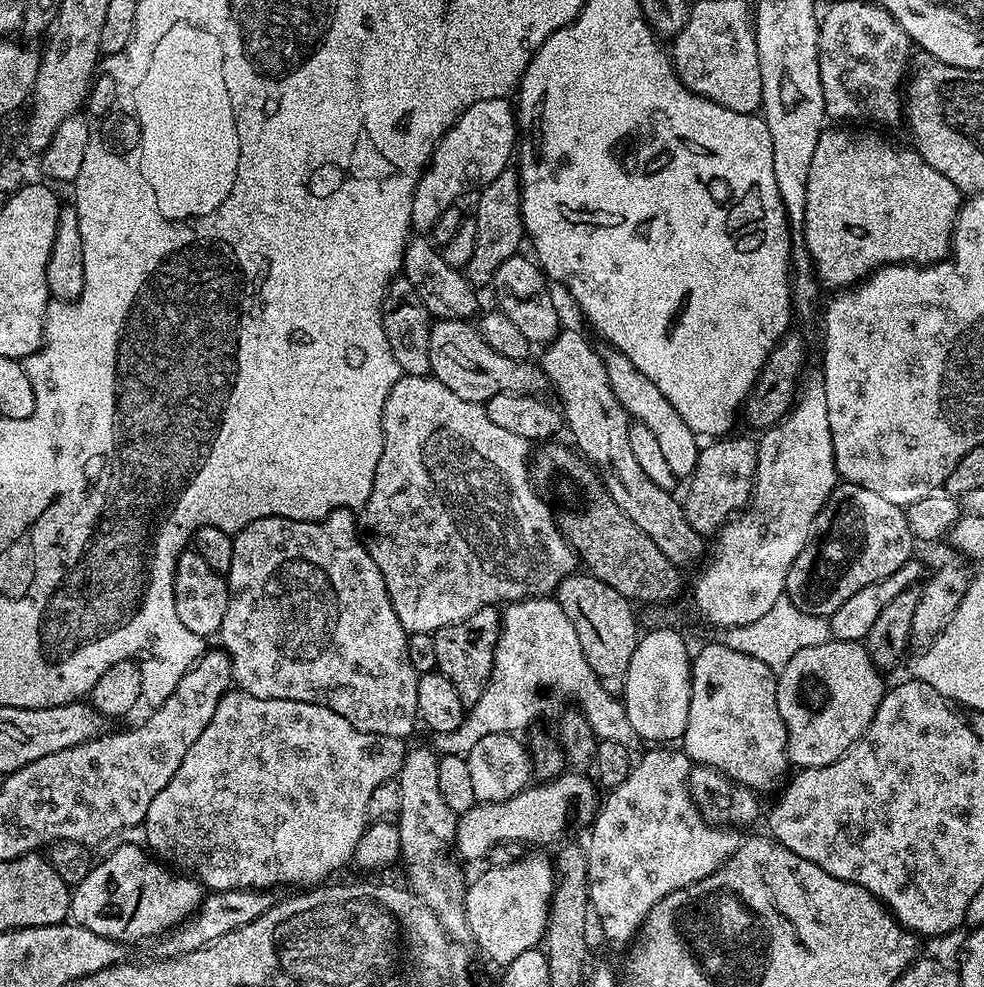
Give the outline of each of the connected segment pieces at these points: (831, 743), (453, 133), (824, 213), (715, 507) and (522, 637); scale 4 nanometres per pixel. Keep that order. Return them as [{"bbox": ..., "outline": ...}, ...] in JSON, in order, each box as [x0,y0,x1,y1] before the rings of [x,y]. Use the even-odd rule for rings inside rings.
[{"bbox":[776,640,886,769],"outline":[[[833,640],[809,646],[791,658],[776,676],[776,715],[782,718],[786,733],[786,760],[797,769],[830,766],[865,732],[886,691],[881,669],[874,666],[863,643],[858,640]]]},{"bbox":[410,96,518,234],"outline":[[[499,96],[498,98],[486,98],[482,102],[474,102],[474,106],[466,109],[451,126],[446,134],[439,140],[432,150],[432,158],[424,173],[420,175],[418,186],[414,190],[414,202],[410,210],[412,219],[411,231],[416,234],[431,233],[433,226],[446,214],[448,208],[457,203],[463,192],[485,188],[499,172],[504,171],[513,163],[514,153],[518,148],[518,129],[516,126],[516,110],[511,99]]]},{"bbox":[804,126,962,290],"outline":[[[828,126],[820,133],[818,147],[814,150],[814,158],[810,161],[810,178],[806,178],[806,216],[804,218],[804,244],[812,259],[812,267],[816,270],[816,279],[825,289],[843,290],[853,287],[861,280],[872,275],[878,268],[886,264],[915,264],[927,266],[935,264],[947,257],[952,250],[952,231],[956,228],[956,215],[960,212],[962,193],[959,188],[946,178],[946,174],[938,174],[934,166],[930,166],[911,147],[895,148],[888,140],[875,136],[872,132],[859,132],[856,126]]]},{"bbox":[682,438,758,534],"outline":[[[716,438],[705,443],[691,476],[686,480],[688,493],[682,496],[686,522],[701,534],[719,533],[729,520],[744,511],[752,498],[752,480],[756,477],[758,462],[757,441],[728,439],[732,438]]]},{"bbox":[435,596,641,757],"outline":[[[547,596],[511,601],[503,609],[500,617],[500,637],[494,650],[492,676],[488,680],[486,690],[482,690],[482,698],[478,698],[478,702],[474,702],[474,706],[467,709],[462,726],[458,726],[458,730],[442,732],[435,737],[435,751],[450,756],[467,757],[468,752],[474,750],[475,744],[481,738],[486,738],[486,734],[523,733],[523,728],[530,727],[539,716],[548,716],[551,712],[559,713],[569,701],[584,712],[598,741],[622,742],[622,746],[633,750],[641,747],[640,737],[636,735],[634,726],[630,726],[630,718],[626,718],[623,699],[602,690],[602,682],[598,682],[594,670],[590,670],[586,654],[582,654],[582,642],[578,642],[578,634],[574,634],[574,626],[570,626],[570,618],[566,618],[560,603]]]}]

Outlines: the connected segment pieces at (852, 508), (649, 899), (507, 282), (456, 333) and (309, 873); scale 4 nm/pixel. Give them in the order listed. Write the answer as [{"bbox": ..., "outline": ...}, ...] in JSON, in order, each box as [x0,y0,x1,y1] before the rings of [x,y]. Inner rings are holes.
[{"bbox":[786,483,914,617],"outline":[[[837,483],[828,503],[814,518],[810,534],[790,566],[786,597],[806,614],[829,617],[862,586],[890,578],[907,560],[913,559],[914,541],[901,505],[866,490],[860,484]]]},{"bbox":[586,746,742,945],"outline":[[[652,746],[644,757],[637,759],[632,765],[630,774],[626,778],[626,782],[622,782],[622,786],[611,789],[603,797],[600,811],[596,813],[595,820],[590,825],[592,833],[588,836],[588,844],[586,843],[586,853],[588,859],[588,903],[591,911],[600,919],[600,928],[604,931],[604,936],[608,940],[613,940],[616,944],[627,945],[629,941],[635,937],[640,928],[644,924],[646,914],[650,914],[650,910],[662,898],[666,898],[666,894],[670,894],[679,888],[690,886],[694,882],[698,882],[702,878],[709,876],[716,868],[721,868],[730,857],[738,850],[742,839],[741,833],[737,829],[727,826],[717,826],[709,824],[705,821],[696,803],[692,800],[692,795],[688,793],[688,770],[690,761],[688,755],[676,746]]]},{"bbox":[491,254,562,346],"outline":[[[524,254],[511,256],[506,262],[502,262],[491,283],[499,311],[510,318],[510,322],[525,335],[530,344],[540,344],[539,346],[547,345],[562,330],[556,304],[545,286],[546,283],[548,280],[543,269],[531,257],[524,257]]]},{"bbox":[430,319,549,404],"outline":[[[467,319],[436,320],[430,330],[430,366],[431,375],[442,382],[448,390],[453,391],[458,398],[463,398],[475,404],[485,404],[500,393],[526,393],[529,396],[540,396],[549,391],[548,376],[535,359],[519,360],[506,358],[506,354],[498,354],[490,346],[486,346],[486,338],[482,338],[479,327]]]},{"bbox":[142,690,406,892],"outline":[[[230,690],[224,695],[222,702],[218,702],[218,710],[214,718],[210,718],[210,726],[206,726],[206,730],[198,734],[198,742],[194,742],[194,746],[186,750],[186,758],[182,758],[182,766],[174,770],[174,778],[170,778],[170,782],[166,782],[162,790],[158,790],[154,802],[150,802],[150,810],[146,810],[146,818],[142,825],[144,839],[147,847],[161,861],[169,865],[177,864],[177,866],[172,866],[180,870],[187,870],[208,890],[218,892],[225,892],[227,888],[272,890],[275,889],[275,884],[319,885],[331,877],[328,876],[331,872],[352,864],[352,855],[358,846],[358,838],[362,838],[364,829],[370,820],[368,815],[370,794],[374,794],[375,787],[399,777],[405,751],[406,744],[401,737],[370,734],[358,730],[350,722],[346,722],[342,714],[334,714],[334,710],[330,710],[324,704],[263,700],[239,690]]]}]

